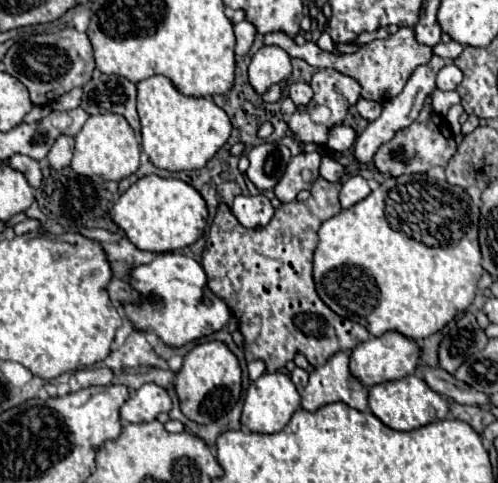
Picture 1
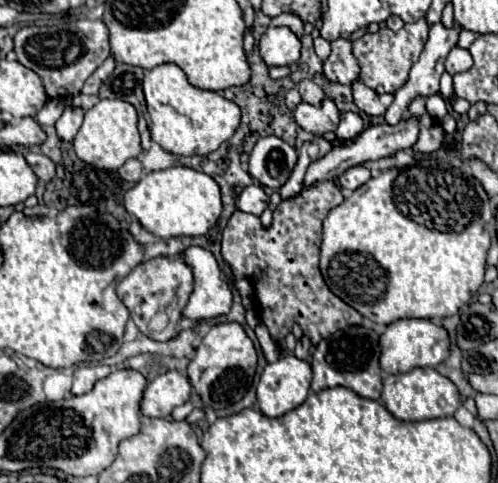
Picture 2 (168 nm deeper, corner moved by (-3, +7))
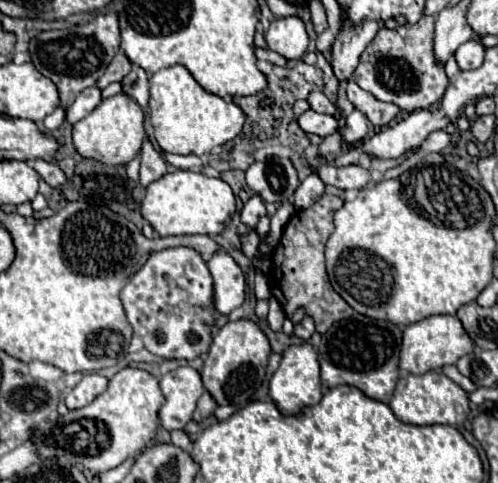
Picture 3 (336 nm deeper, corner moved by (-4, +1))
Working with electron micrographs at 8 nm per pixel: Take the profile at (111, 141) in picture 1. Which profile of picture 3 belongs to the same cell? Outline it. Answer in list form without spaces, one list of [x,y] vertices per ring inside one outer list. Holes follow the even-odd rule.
[[[123,92],[115,94],[111,98],[105,98],[89,116],[73,124],[73,144],[79,150],[79,154],[99,160],[103,164],[117,166],[129,162],[141,150],[145,138],[143,118],[143,110],[133,98],[127,98],[127,94]]]

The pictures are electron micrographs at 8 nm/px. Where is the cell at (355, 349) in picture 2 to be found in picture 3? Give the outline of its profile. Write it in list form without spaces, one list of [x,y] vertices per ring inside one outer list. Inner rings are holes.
[[[353,312],[351,318],[335,322],[335,326],[321,336],[321,344],[317,348],[321,362],[321,384],[325,388],[349,384],[359,388],[369,398],[389,404],[399,378],[401,336],[401,326],[387,320],[367,318],[359,312]]]

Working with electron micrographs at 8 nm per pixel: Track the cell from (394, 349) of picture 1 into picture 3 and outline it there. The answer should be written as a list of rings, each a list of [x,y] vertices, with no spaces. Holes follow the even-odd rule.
[[[449,314],[429,316],[405,328],[399,368],[411,374],[425,374],[429,370],[439,370],[447,364],[457,364],[457,360],[469,354],[473,348],[475,348],[475,342],[471,342],[471,336],[463,330],[463,324],[459,322],[457,316],[449,316]]]

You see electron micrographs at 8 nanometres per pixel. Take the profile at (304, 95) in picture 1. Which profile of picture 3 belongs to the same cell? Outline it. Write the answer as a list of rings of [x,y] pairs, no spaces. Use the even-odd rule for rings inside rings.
[[[311,92],[309,94],[309,104],[311,104],[311,108],[315,110],[315,112],[321,112],[321,114],[329,114],[329,116],[333,116],[335,114],[335,104],[333,102],[329,102],[329,98],[323,94],[323,92]]]

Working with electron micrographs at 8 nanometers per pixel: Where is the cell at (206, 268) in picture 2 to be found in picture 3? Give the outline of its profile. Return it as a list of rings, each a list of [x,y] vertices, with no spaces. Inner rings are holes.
[[[223,250],[217,252],[207,264],[215,280],[215,308],[219,314],[229,314],[245,300],[245,274],[241,266]]]

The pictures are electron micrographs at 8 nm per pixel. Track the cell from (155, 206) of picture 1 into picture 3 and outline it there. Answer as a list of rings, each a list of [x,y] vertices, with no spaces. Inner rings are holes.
[[[175,170],[147,186],[143,204],[143,218],[161,234],[207,234],[217,236],[225,230],[225,222],[235,214],[235,194],[221,178],[207,178],[193,170]]]

